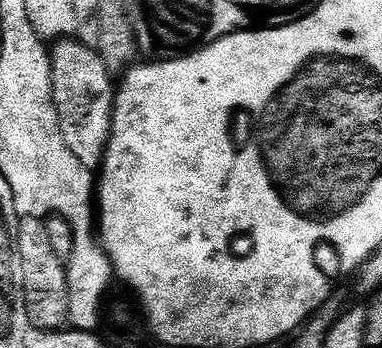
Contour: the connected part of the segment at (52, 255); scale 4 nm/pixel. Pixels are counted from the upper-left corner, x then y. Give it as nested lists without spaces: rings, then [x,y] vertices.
[[[23,218],[16,226],[16,262],[20,267],[20,289],[24,308],[32,325],[39,330],[61,331],[69,316],[67,263],[48,240],[48,228],[41,218]]]

